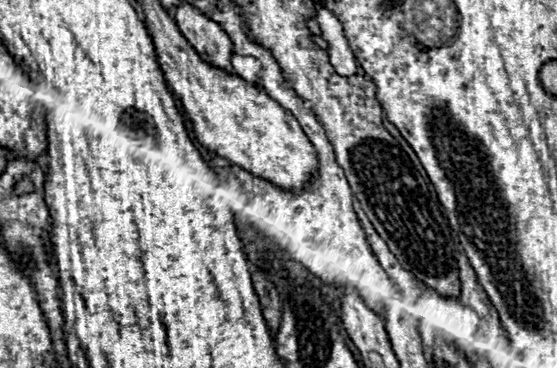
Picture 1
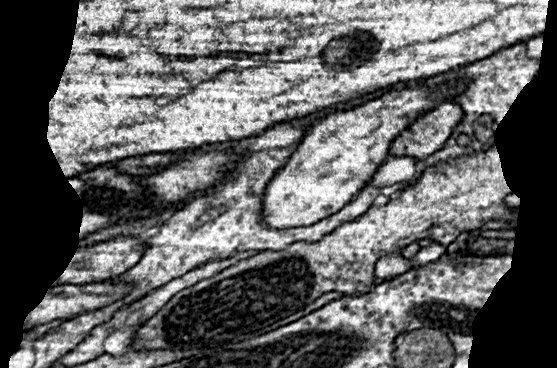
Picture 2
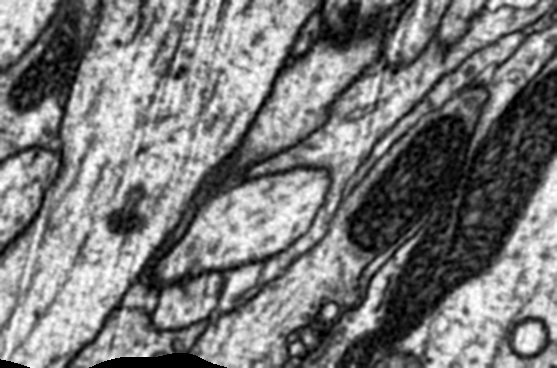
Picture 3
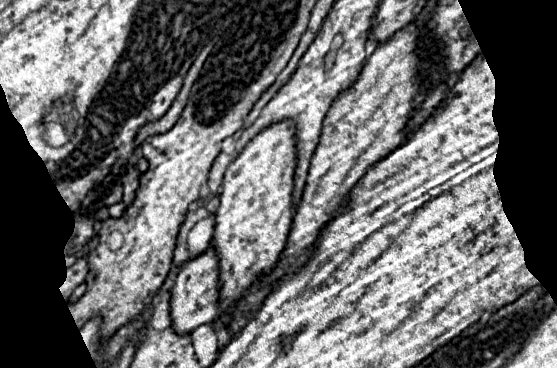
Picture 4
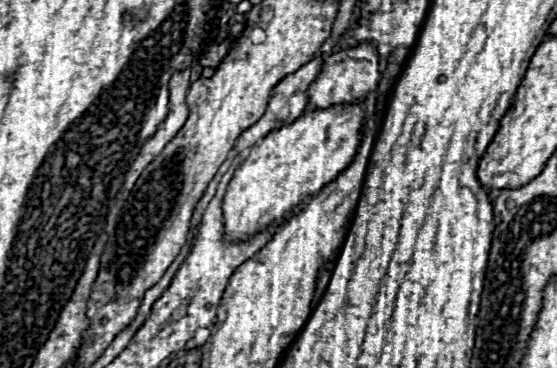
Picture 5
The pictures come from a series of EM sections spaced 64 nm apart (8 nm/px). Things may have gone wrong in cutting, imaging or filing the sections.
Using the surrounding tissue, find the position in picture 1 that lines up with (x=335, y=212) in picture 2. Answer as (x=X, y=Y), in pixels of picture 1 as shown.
(x=302, y=125)

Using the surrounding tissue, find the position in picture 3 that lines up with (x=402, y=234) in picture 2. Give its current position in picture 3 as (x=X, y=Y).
(x=287, y=318)

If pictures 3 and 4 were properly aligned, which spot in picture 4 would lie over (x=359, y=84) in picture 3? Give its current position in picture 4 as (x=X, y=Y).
(x=354, y=80)

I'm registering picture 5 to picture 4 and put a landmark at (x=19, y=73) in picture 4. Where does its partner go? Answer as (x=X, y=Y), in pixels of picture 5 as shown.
(x=73, y=0)

